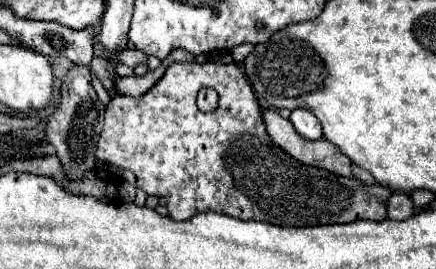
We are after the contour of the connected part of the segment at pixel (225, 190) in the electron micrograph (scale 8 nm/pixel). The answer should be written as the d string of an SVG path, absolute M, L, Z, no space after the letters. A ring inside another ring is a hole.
M174 63L164 77L142 97L114 97L106 107L104 129L98 139L96 157L110 165L128 169L136 175L136 185L148 195L166 197L168 213L176 221L192 219L198 213L224 213L242 221L264 221L282 227L312 227L330 223L352 223L358 219L386 219L386 199L390 189L382 185L360 183L356 177L340 177L334 173L306 167L274 145L266 131L260 103L248 83L244 71L236 63ZM212 85L220 95L218 109L204 113L196 107L200 87Z

